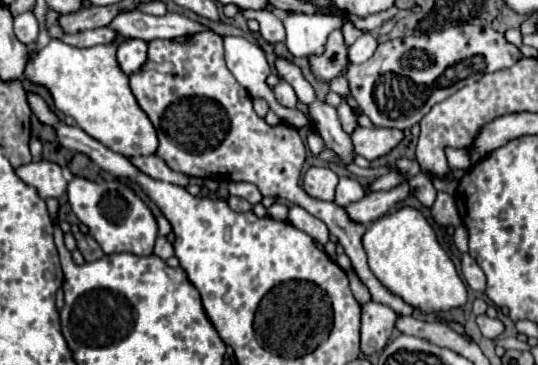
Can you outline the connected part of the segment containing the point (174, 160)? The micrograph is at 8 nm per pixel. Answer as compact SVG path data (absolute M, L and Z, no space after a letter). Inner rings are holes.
M211 31L195 33L187 43L153 39L149 43L149 61L131 75L129 81L137 103L157 131L159 147L155 155L173 171L215 181L247 181L257 185L263 197L275 195L303 207L337 235L373 301L391 307L399 315L411 315L413 309L403 299L389 293L371 273L361 241L367 227L349 219L345 207L313 199L299 187L297 173L301 173L305 163L305 145L299 131L287 123L267 125L265 119L253 111L251 95L247 95L231 71L227 71L219 35Z

